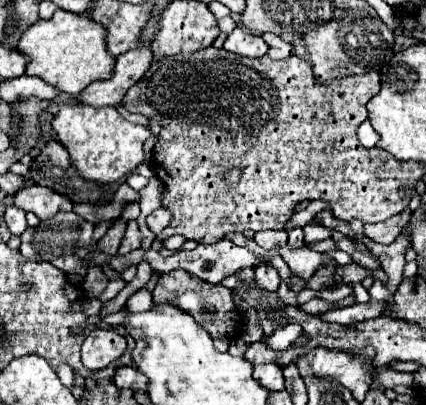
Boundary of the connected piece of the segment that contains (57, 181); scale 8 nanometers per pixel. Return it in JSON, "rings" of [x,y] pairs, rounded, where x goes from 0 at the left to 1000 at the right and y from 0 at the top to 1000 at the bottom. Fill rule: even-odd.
{"rings":[[[117,348],[108,353],[108,363],[94,373],[94,383],[75,398],[70,407],[70,432],[80,442],[80,452],[89,457],[103,457],[150,486],[160,486],[164,496],[174,501],[230,501],[230,506],[244,506],[244,501],[258,501],[268,491],[268,477],[277,467],[277,452],[258,452],[258,457],[239,457],[239,452],[221,452],[221,447],[202,447],[192,442],[178,417],[169,412],[164,402],[164,388],[160,388],[160,373],[136,353],[136,348]]]}

